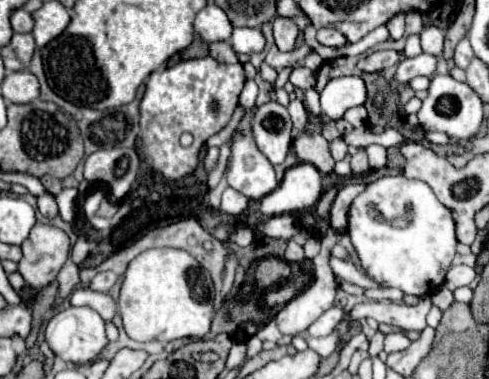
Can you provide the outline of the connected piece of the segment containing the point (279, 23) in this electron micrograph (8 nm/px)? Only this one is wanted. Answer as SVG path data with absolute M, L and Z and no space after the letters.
M274 17L272 19L272 31L274 31L274 41L280 51L292 51L296 45L298 37L298 27L292 19L286 17Z

